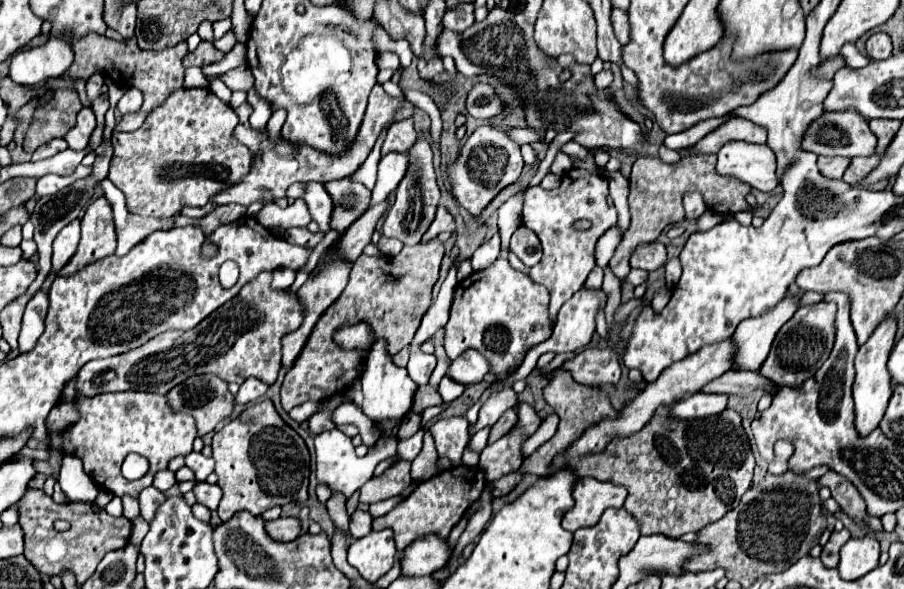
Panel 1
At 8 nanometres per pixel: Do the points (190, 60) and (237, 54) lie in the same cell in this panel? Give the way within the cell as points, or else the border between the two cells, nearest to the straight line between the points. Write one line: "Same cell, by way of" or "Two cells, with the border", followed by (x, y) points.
Two cells, with the border (201, 68), (202, 66), (208, 66), (210, 64), (219, 62), (224, 57), (224, 54)

